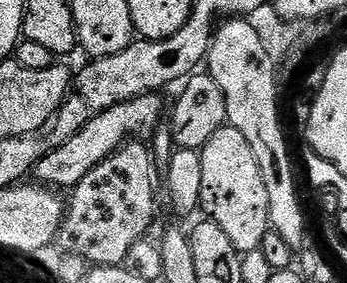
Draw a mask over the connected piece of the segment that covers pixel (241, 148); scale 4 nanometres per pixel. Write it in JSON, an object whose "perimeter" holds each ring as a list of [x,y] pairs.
{"perimeter":[[[224,127],[216,131],[213,139],[203,146],[202,177],[201,177],[201,209],[204,209],[210,220],[216,221],[229,235],[229,243],[239,249],[240,254],[252,253],[254,249],[260,248],[269,231],[269,191],[265,191],[265,179],[261,179],[261,167],[257,167],[257,155],[253,155],[253,147],[249,147],[249,139],[241,131],[230,127]]]}

